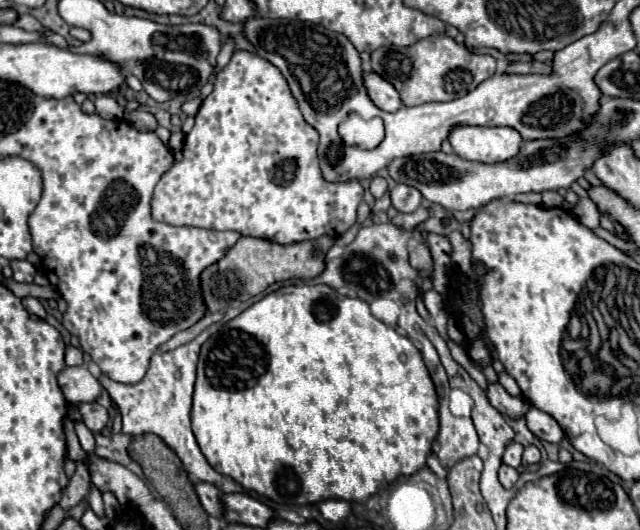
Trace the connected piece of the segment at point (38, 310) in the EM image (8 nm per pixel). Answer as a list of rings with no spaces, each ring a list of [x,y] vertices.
[[[26,297],[26,299],[22,299],[22,305],[24,305],[24,309],[26,309],[28,313],[32,313],[32,315],[36,315],[36,317],[40,317],[40,319],[46,319],[46,309],[44,309],[44,305],[42,305],[38,299]]]

